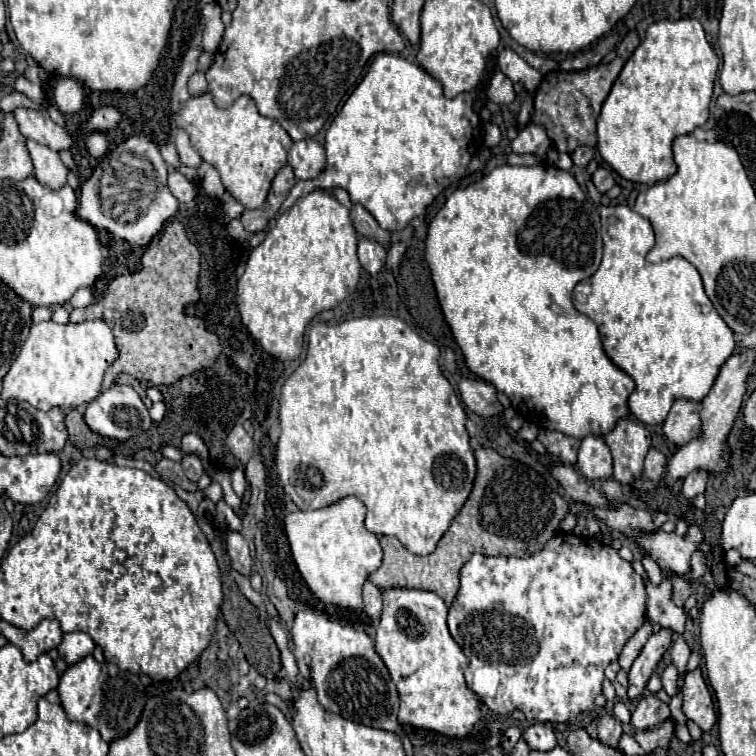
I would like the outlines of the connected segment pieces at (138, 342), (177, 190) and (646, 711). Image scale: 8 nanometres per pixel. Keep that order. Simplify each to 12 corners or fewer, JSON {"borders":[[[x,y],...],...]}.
{"borders":[[[166,223],[142,268],[72,323],[104,319],[120,371],[154,385],[212,365],[218,337],[184,313],[200,251]],[[170,171],[168,189],[178,201],[194,199],[196,191],[180,171]],[[656,695],[640,699],[632,713],[636,729],[652,729],[670,717]]]}

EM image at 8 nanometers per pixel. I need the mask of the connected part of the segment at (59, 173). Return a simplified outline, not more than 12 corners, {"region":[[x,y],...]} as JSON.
{"region":[[26,139],[36,179],[50,189],[66,183],[68,169],[50,147]]}

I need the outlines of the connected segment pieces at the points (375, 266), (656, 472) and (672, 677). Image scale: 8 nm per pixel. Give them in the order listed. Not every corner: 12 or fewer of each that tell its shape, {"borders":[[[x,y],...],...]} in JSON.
{"borders":[[[362,237],[358,257],[368,273],[378,273],[386,263],[386,249]],[[652,447],[644,459],[644,475],[662,479],[666,457]],[[670,663],[662,671],[664,691],[672,697],[676,695],[678,671]]]}

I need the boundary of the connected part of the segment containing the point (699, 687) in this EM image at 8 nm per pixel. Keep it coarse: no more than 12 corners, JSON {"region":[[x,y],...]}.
{"region":[[700,669],[686,675],[684,715],[704,733],[716,723]]}

